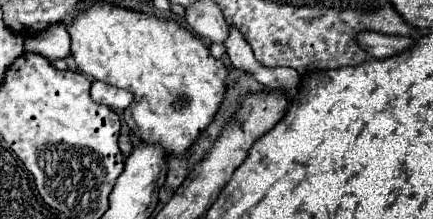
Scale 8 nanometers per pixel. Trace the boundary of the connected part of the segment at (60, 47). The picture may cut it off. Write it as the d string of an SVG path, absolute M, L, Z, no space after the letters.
M64 23L50 25L46 31L40 31L34 37L26 37L24 51L44 55L50 61L68 57L70 55L70 35L64 29Z

